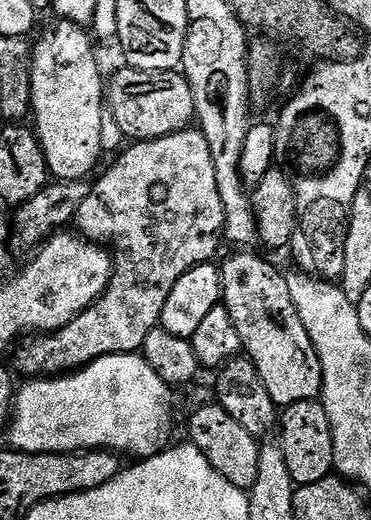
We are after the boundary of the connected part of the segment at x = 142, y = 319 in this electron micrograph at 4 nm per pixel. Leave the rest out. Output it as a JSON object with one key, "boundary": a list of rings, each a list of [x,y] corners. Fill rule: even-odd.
{"boundary":[[[184,128],[158,140],[130,143],[116,157],[118,160],[101,177],[98,175],[92,181],[83,206],[79,206],[75,228],[84,239],[94,244],[113,244],[113,277],[109,279],[105,293],[67,326],[57,332],[34,334],[16,345],[16,371],[21,371],[25,378],[56,378],[72,374],[104,356],[136,353],[144,349],[147,334],[161,323],[167,294],[175,290],[175,282],[179,282],[179,278],[197,264],[208,264],[218,259],[217,251],[223,245],[225,234],[225,219],[219,186],[215,186],[215,162],[211,162],[207,138],[203,138],[200,130]]]}

